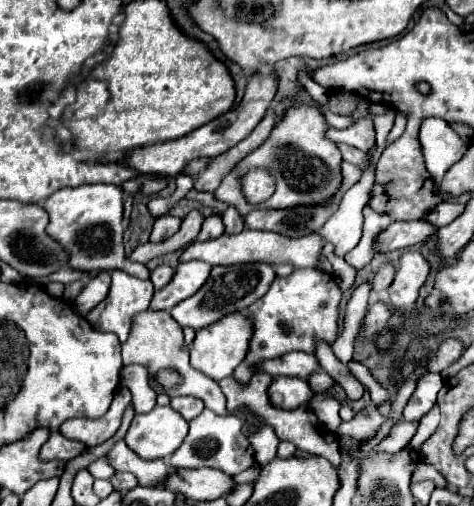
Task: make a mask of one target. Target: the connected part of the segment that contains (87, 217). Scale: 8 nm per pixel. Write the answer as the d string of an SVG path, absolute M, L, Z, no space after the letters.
M82 184L78 188L62 188L58 192L54 192L52 196L46 198L44 202L44 210L50 216L50 224L48 224L48 236L56 238L64 252L68 254L68 268L74 270L82 270L82 272L94 272L94 270L124 270L132 276L138 276L142 280L150 278L150 270L146 266L140 266L132 260L126 258L124 254L124 228L122 228L122 190L118 186L112 184Z

